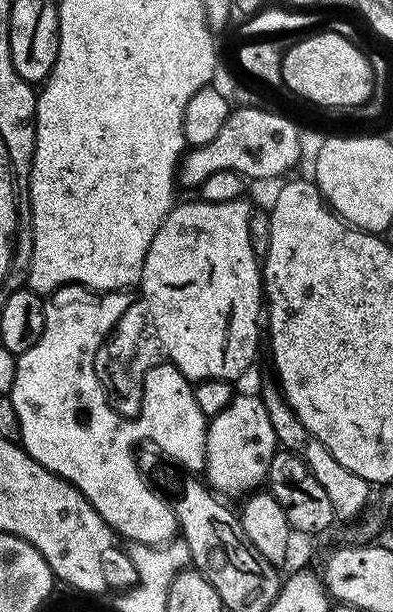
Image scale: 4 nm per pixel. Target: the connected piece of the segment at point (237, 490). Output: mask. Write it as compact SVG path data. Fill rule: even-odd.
M234 393L232 400L217 414L212 415L212 417L208 419L205 427L204 481L208 483L218 495L226 496L225 494L230 494L233 498L238 497L237 499L240 499L242 496L248 496L254 493L258 488L266 485L269 477L269 469L271 468L271 460L278 449L275 428L271 428L271 416L267 412L267 408L263 404L261 397L256 393Z

